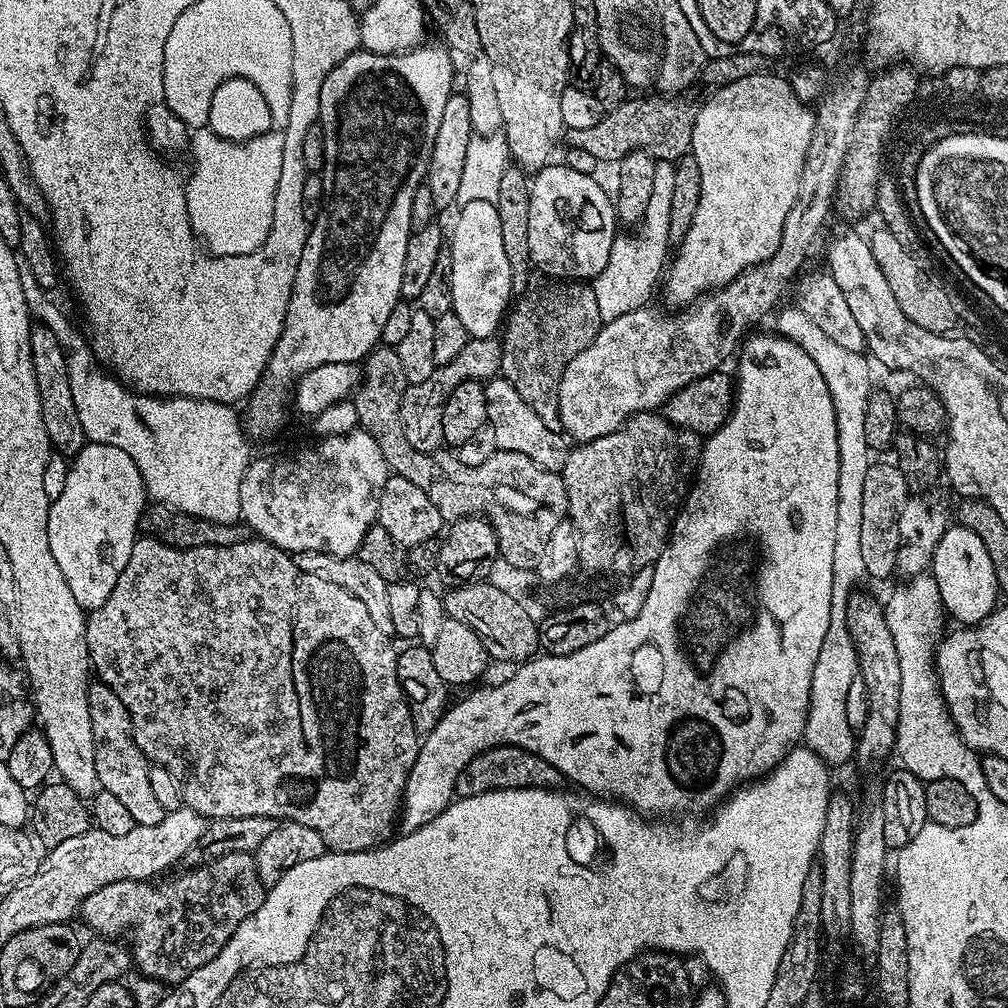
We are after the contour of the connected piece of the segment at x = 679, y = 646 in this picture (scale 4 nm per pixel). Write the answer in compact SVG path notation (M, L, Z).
M779 334L771 335L749 335L739 349L740 369L734 372L732 411L724 425L705 439L708 441L703 441L694 483L684 497L676 519L672 521L670 543L660 551L656 563L651 565L653 581L638 616L629 620L621 619L617 628L616 625L609 627L608 633L598 638L598 642L590 642L590 646L582 646L582 650L574 650L574 654L537 655L521 663L517 667L520 669L509 680L493 688L473 687L469 696L462 697L457 704L455 701L445 711L438 726L434 726L434 730L423 737L418 758L408 771L404 799L398 813L399 827L411 830L433 820L444 809L444 795L455 789L456 775L478 753L497 748L499 744L514 744L517 748L530 750L538 754L538 758L550 762L554 770L564 775L565 781L573 780L578 787L593 792L593 797L611 798L621 805L631 806L637 813L645 814L715 809L745 782L755 782L767 776L801 743L808 717L810 678L814 674L814 662L818 662L818 650L822 650L832 617L832 563L838 496L836 415L826 382L822 382L822 374L818 374L818 366L814 366L814 362L810 362L810 358L796 344Z

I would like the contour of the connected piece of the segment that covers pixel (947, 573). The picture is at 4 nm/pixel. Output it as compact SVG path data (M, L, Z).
M950 526L940 536L932 555L930 573L937 580L938 594L941 596L943 611L953 616L960 626L979 626L998 607L998 589L994 566L982 538L974 530Z

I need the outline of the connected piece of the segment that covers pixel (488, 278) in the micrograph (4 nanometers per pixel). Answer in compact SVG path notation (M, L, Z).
M466 202L458 211L452 232L450 228L452 311L458 314L471 339L490 340L501 331L514 300L510 258L506 246L502 246L502 218L490 202Z

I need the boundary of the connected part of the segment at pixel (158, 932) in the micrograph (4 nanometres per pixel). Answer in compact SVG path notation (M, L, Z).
M247 852L242 854L226 854L211 860L209 864L189 867L188 872L176 876L173 880L164 880L161 884L152 882L147 885L148 893L144 896L145 881L123 880L110 882L110 886L102 886L102 890L94 890L85 898L82 905L84 920L93 928L93 933L108 938L115 928L128 932L132 939L131 951L134 960L144 967L148 976L156 980L165 980L168 986L184 980L198 966L202 966L216 956L218 950L232 937L234 930L264 900L266 885L258 878L256 864Z

